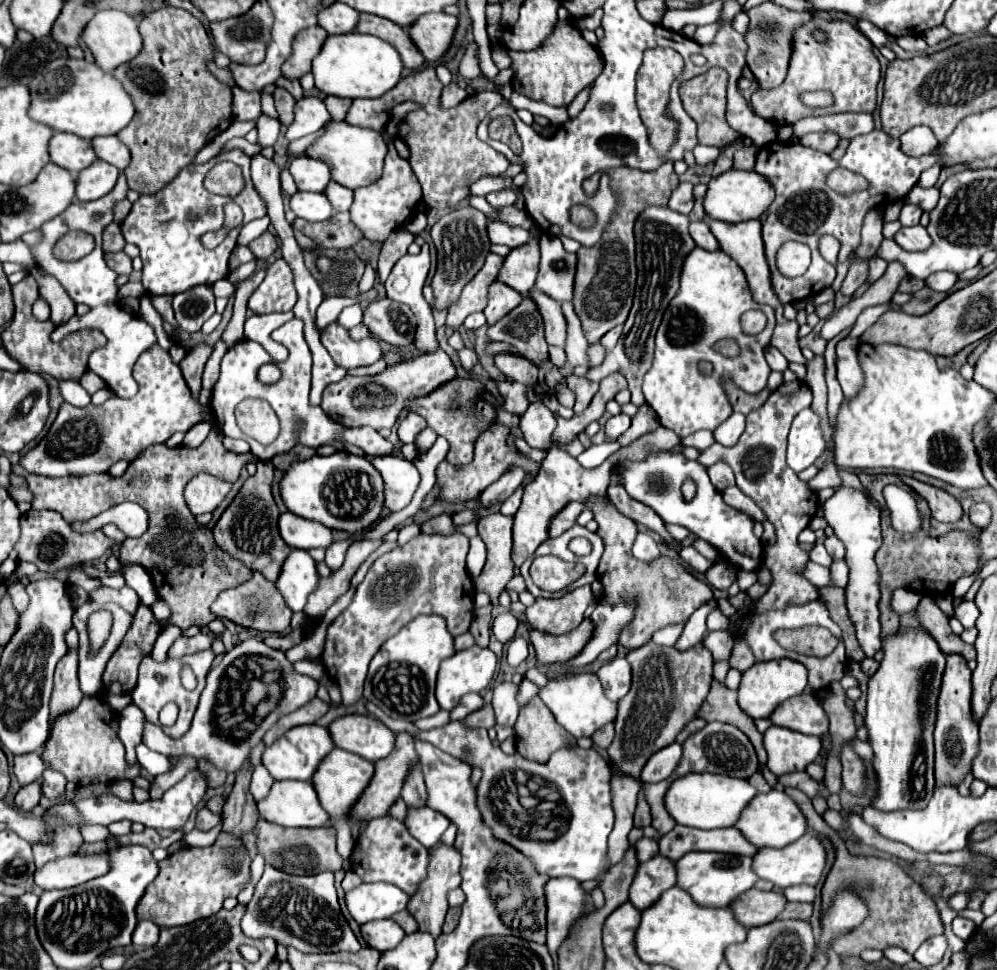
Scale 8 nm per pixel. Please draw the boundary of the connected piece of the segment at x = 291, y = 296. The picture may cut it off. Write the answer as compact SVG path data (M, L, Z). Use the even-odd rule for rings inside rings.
M275 260L267 268L267 276L261 286L249 298L249 308L255 314L287 312L293 310L297 302L297 292L291 276L291 268L285 260Z

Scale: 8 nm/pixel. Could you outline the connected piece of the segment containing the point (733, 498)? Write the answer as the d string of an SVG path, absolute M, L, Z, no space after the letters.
M737 486L725 488L721 494L723 494L723 500L725 500L731 508L741 510L741 512L747 512L749 516L753 516L753 520L765 522L765 514L763 514L763 510L761 510L749 496L745 496Z

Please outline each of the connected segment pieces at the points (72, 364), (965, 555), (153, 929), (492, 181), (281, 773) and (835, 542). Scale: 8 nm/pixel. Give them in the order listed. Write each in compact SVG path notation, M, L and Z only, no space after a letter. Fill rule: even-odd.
M27 276L19 284L15 284L13 286L13 298L15 298L15 316L13 316L11 324L1 334L5 352L13 360L17 360L23 368L27 368L31 372L50 375L54 378L59 378L59 380L79 380L85 374L85 370L87 370L87 356L77 356L77 352L61 350L63 344L47 342L47 338L49 338L51 330L55 328L55 324L51 320L41 322L41 320L37 320L31 314L31 306L39 298L39 290L37 290L35 278Z
M865 472L859 474L859 480L865 488L865 492L877 500L879 508L881 508L881 530L883 530L883 544L881 548L877 550L877 556L875 556L875 562L877 562L877 568L881 572L881 616L895 616L895 612L891 610L889 606L889 598L891 598L891 592L899 586L913 586L913 580L911 578L929 578L929 594L931 596L937 596L945 590L949 590L951 582L959 580L961 576L969 576L969 574L975 574L971 572L971 566L975 570L977 566L977 560L980 558L980 541L979 534L971 534L971 532L965 532L965 530L951 530L939 538L931 538L927 536L927 528L929 528L929 508L927 508L927 502L917 496L917 508L919 508L919 514L921 514L921 528L913 534L901 534L897 532L893 526L891 526L891 518L889 518L889 512L887 512L887 506L885 506L885 498L883 498L883 488L887 484L893 484L893 482L901 482L897 476L893 474L875 474L875 476L869 476Z
M141 920L133 932L135 946L153 946L159 940L159 926L151 924L151 920Z
M483 176L479 180L475 180L475 184L471 184L471 194L477 194L477 196L487 196L489 192L497 192L497 190L503 190L503 188L511 188L517 196L519 196L519 204L515 204L515 208L523 210L523 198L519 194L519 188L513 186L511 180L501 180L501 178L493 178L493 176Z
M309 724L309 726L295 726L287 730L279 740L275 740L271 746L265 746L261 762L269 770L269 774L275 780L311 780L315 774L319 762L335 748L327 728L319 724Z
M829 536L825 540L825 548L827 548L827 552L829 552L829 556L833 560L841 560L845 556L845 546L843 546L843 542L837 536Z

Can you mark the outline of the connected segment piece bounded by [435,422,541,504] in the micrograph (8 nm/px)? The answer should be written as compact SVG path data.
M491 424L491 428L487 428L487 432L483 432L483 436L479 436L479 440L475 442L475 456L471 460L471 464L465 464L463 468L455 468L453 464L449 464L447 460L443 460L437 466L437 480L435 484L441 488L439 490L439 500L445 500L449 504L463 504L467 500L477 498L489 484L493 484L495 480L499 480L499 476L503 476L507 470L515 468L523 468L525 470L525 478L521 482L521 486L525 488L527 484L531 484L539 472L539 462L531 460L529 456L521 454L515 446L507 444L507 436L509 436L509 428L505 424Z

